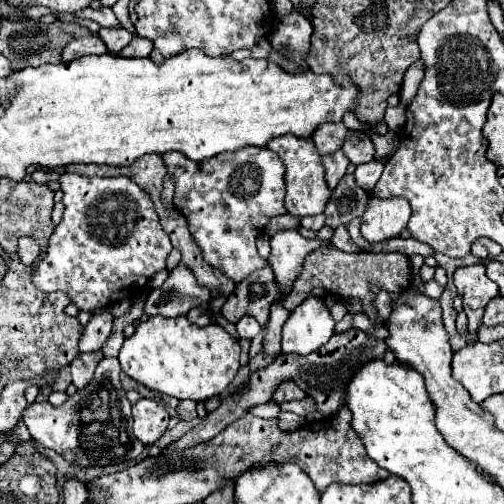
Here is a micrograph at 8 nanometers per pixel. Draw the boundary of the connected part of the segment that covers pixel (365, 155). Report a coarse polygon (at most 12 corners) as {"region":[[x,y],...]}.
{"region":[[350,132],[344,146],[358,166],[374,158],[374,144],[364,132]]}

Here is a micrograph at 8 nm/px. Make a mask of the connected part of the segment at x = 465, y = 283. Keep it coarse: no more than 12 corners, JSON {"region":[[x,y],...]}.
{"region":[[484,264],[452,274],[464,296],[470,342],[476,340],[486,304],[500,294]]}

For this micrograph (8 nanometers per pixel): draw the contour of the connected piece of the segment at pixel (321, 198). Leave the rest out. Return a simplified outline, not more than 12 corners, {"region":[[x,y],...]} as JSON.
{"region":[[310,138],[266,148],[286,166],[286,210],[322,214],[332,192]]}

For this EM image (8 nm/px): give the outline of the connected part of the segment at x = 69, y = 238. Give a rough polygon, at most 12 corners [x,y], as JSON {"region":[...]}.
{"region":[[62,174],[64,218],[32,274],[92,312],[166,268],[130,178]]}

